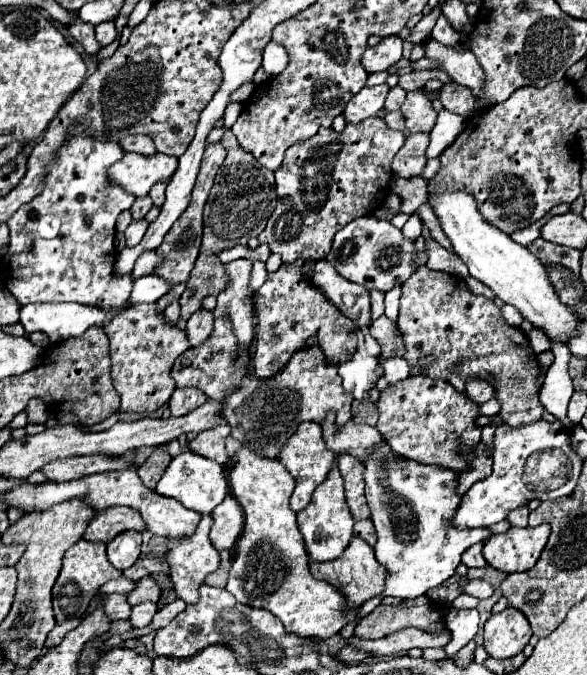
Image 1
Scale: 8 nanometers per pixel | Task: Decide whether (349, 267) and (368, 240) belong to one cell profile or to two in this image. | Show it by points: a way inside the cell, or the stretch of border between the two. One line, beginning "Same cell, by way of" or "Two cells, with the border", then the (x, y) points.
Same cell, by way of (354, 271)

